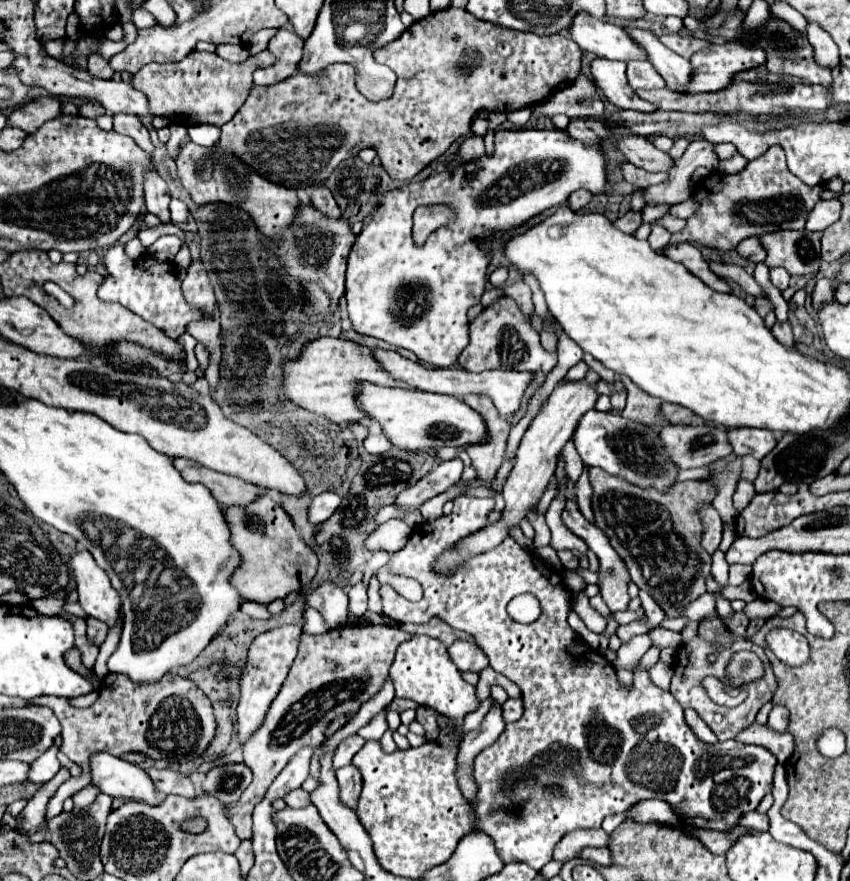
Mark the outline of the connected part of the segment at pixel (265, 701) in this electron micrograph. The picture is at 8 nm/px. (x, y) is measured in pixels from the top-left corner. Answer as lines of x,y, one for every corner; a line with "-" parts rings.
281,626
273,628
269,632
259,634
249,650
249,664
245,668
245,674
241,678
241,702
237,706
237,718
239,718
239,742
245,744
253,730
261,724
261,718
265,718
265,710
269,710
269,704
277,696
277,690
281,688
283,680
287,678
289,666
293,664
293,658
297,654
301,628
299,626

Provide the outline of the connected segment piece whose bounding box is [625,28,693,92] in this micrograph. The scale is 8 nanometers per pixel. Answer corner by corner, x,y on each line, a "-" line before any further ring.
625,28
625,30
627,30
627,34
631,34
631,38
635,38
635,42
639,42
645,48
649,62
665,78
667,88
673,92
687,92
691,72
693,72
691,62
687,58
671,52
669,48
665,48
653,32
637,30
637,28

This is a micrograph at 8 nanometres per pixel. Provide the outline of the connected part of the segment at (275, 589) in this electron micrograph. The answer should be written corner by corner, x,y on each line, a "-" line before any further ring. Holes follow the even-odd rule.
267,494
257,498
253,506
231,506
225,510
233,546
241,550
241,570
233,574
233,586
241,592
247,602
271,604
273,600
285,600
291,592
303,592
311,586
311,580
317,574
317,554
303,542
303,538
293,528
289,514
275,504
-
291,548
295,562
291,562

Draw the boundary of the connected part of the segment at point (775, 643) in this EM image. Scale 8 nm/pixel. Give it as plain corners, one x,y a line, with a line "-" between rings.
773,628
767,634
767,644
773,650
773,654
789,664
789,666
801,666
809,658
809,644
803,634
797,634
787,628

